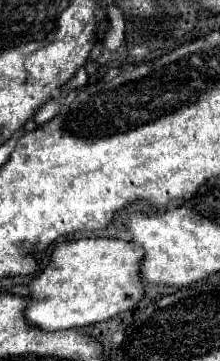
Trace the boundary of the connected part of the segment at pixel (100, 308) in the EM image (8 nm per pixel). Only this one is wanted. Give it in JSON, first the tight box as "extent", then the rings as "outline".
{"extent":[26,239,144,331],"outline":[[[80,239],[68,243],[55,244],[46,269],[40,277],[30,281],[30,303],[26,307],[26,319],[44,331],[58,329],[82,329],[100,321],[106,321],[118,313],[130,311],[144,297],[144,283],[140,277],[140,257],[144,257],[144,249],[140,245],[122,241],[122,239]]]}

